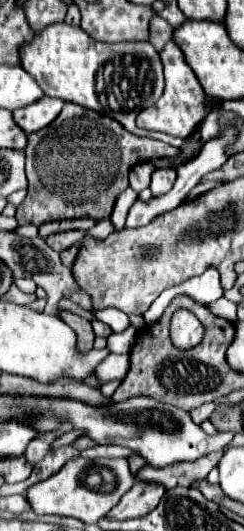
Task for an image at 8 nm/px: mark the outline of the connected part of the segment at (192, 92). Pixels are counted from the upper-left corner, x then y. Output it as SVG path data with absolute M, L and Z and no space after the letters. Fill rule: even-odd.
M174 41L166 43L166 47L160 51L160 59L162 59L162 65L164 65L164 81L166 81L164 93L152 107L138 113L136 125L142 127L142 129L148 129L148 131L162 131L162 133L170 133L174 137L186 139L206 119L208 107L222 103L222 99L210 97L210 95L204 93L200 81L196 79L196 75L192 73L192 69L184 61L184 55Z

